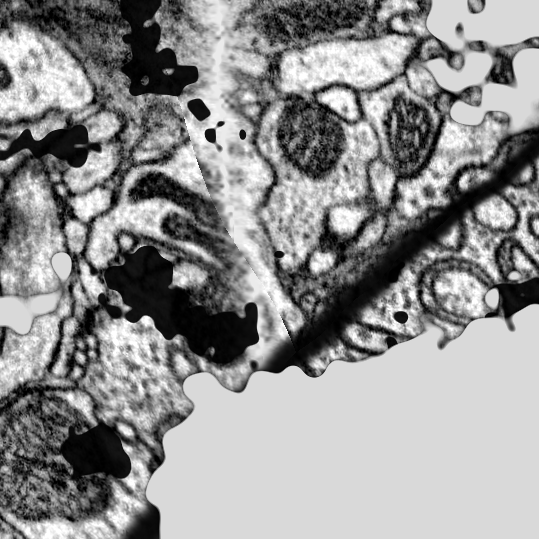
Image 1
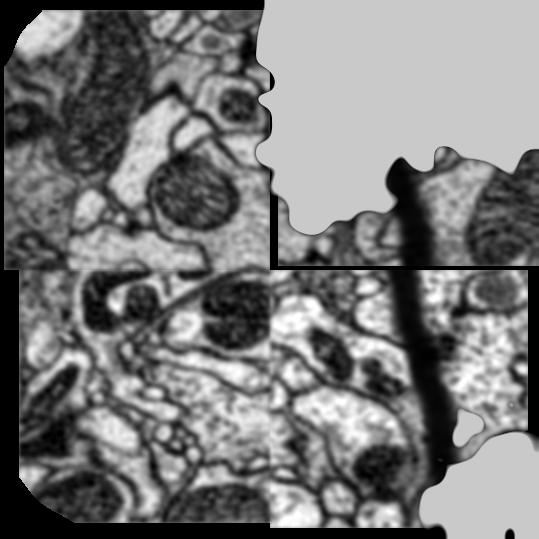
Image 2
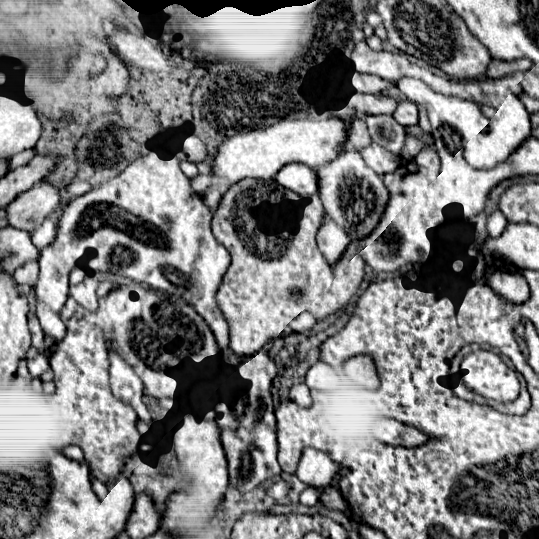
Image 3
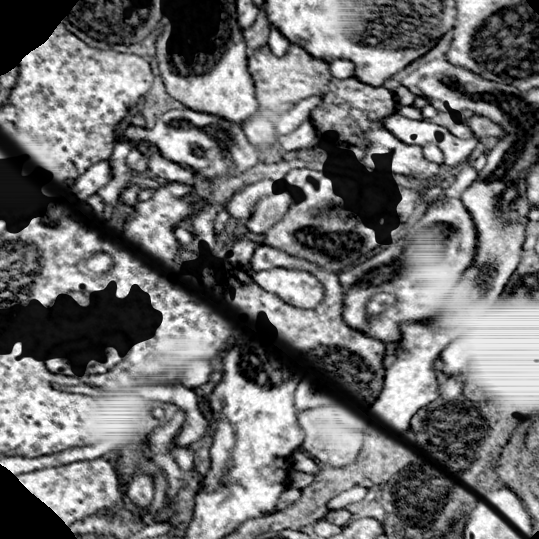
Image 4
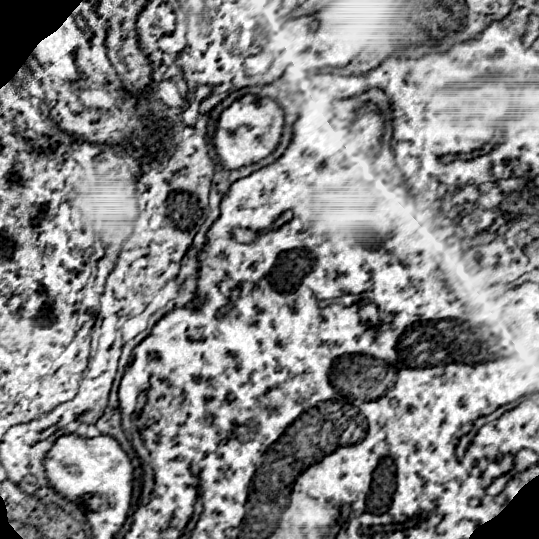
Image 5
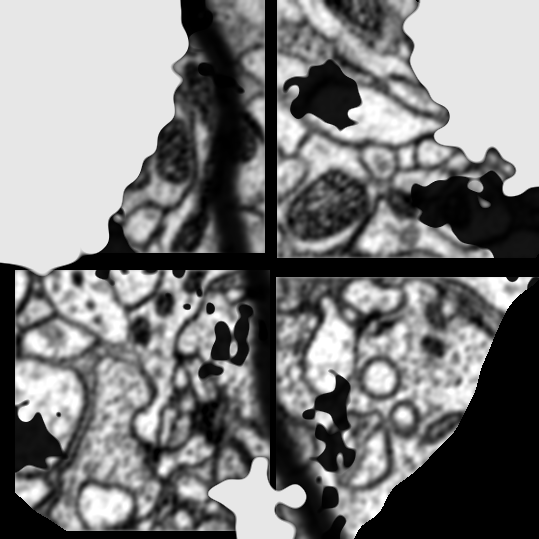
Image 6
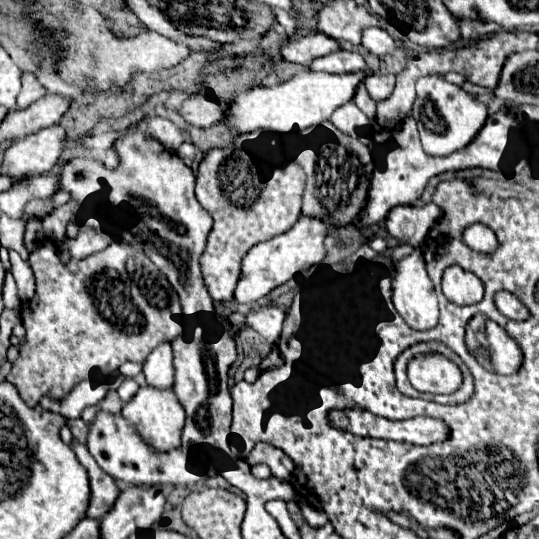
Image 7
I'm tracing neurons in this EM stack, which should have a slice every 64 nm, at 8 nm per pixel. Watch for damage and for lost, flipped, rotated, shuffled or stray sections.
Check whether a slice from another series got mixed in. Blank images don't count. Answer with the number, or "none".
5

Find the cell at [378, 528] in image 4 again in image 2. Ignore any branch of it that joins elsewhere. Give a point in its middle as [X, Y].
[163, 26]

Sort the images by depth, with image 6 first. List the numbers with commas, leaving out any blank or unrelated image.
6, 7, 1, 3, 2, 4

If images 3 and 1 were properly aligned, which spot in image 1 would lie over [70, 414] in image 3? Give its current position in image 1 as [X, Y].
[120, 389]

